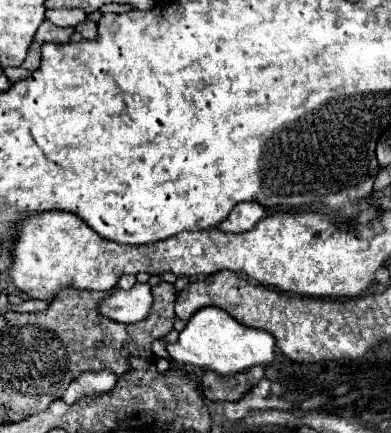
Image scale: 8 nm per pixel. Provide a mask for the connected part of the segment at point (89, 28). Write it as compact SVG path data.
M85 20L75 26L75 30L85 38L85 40L95 40L97 38L97 24L93 20Z

